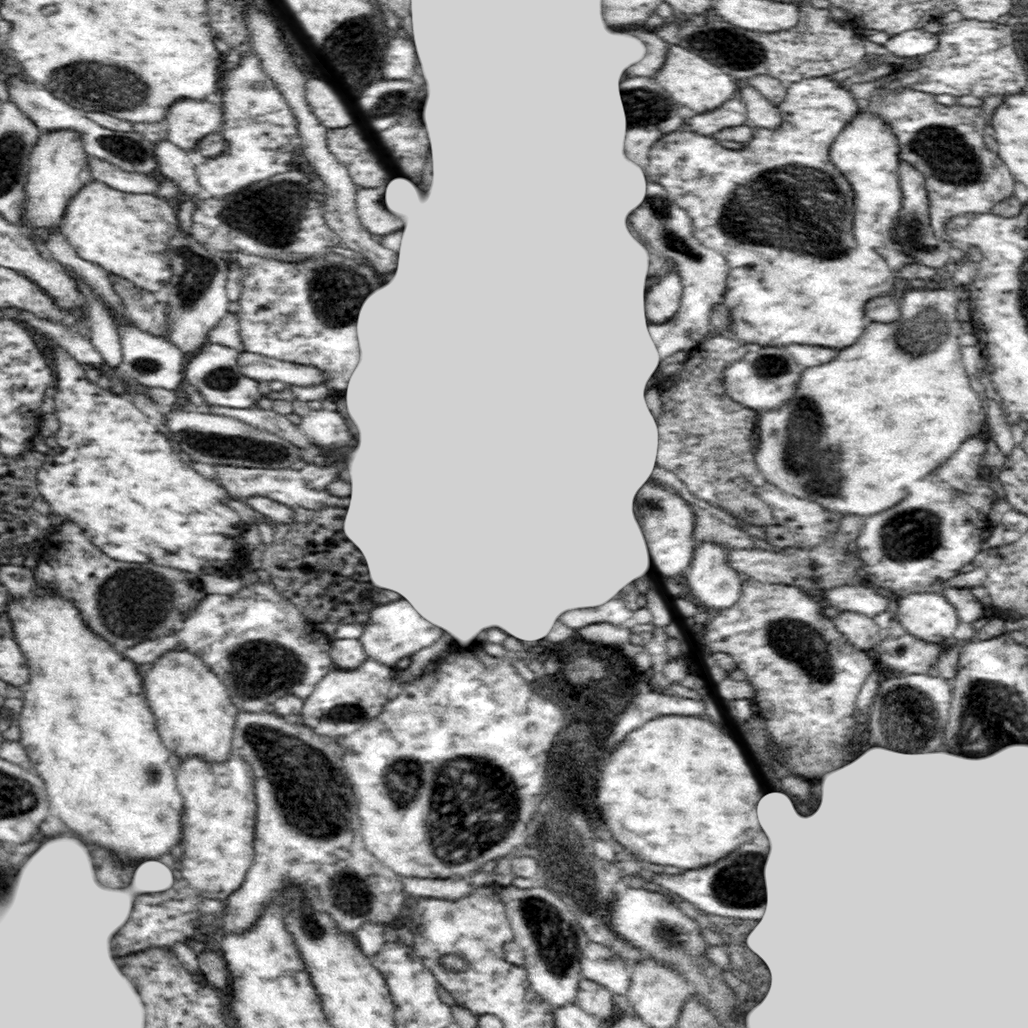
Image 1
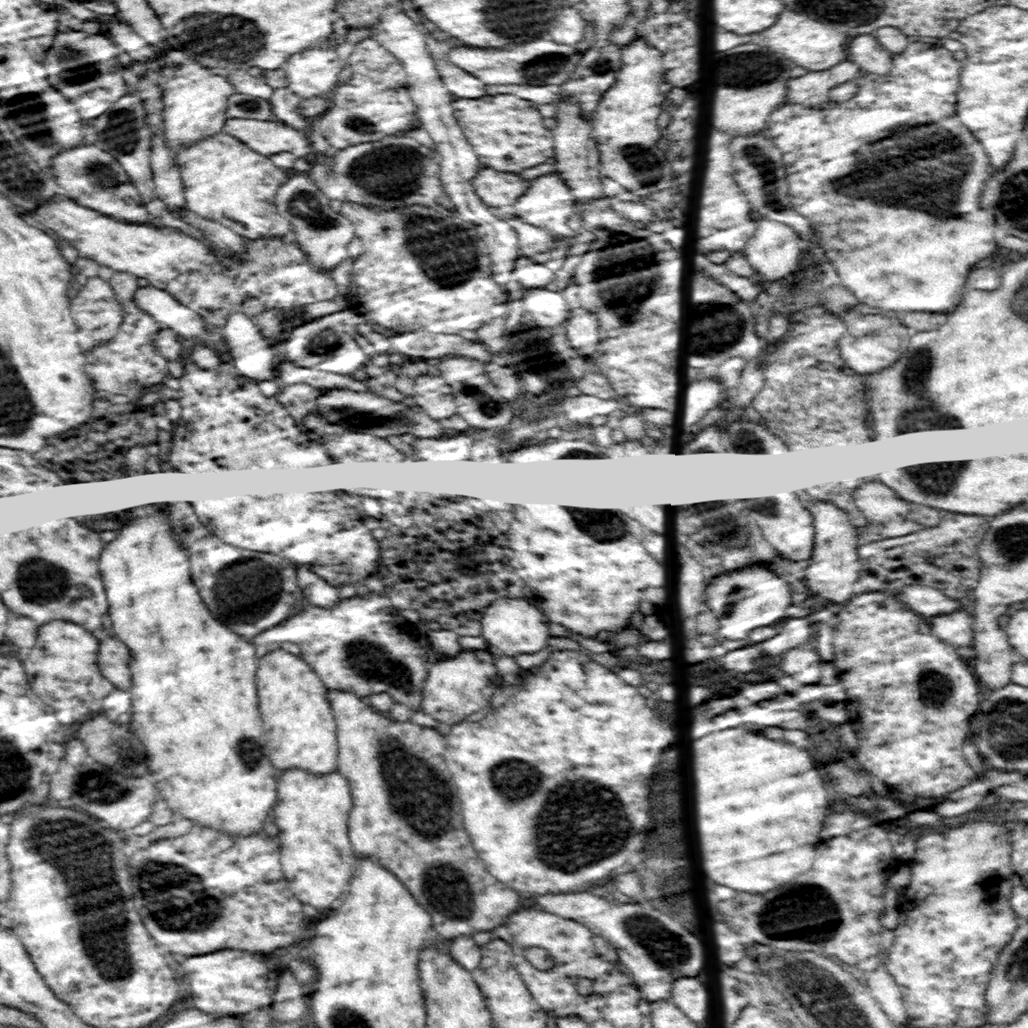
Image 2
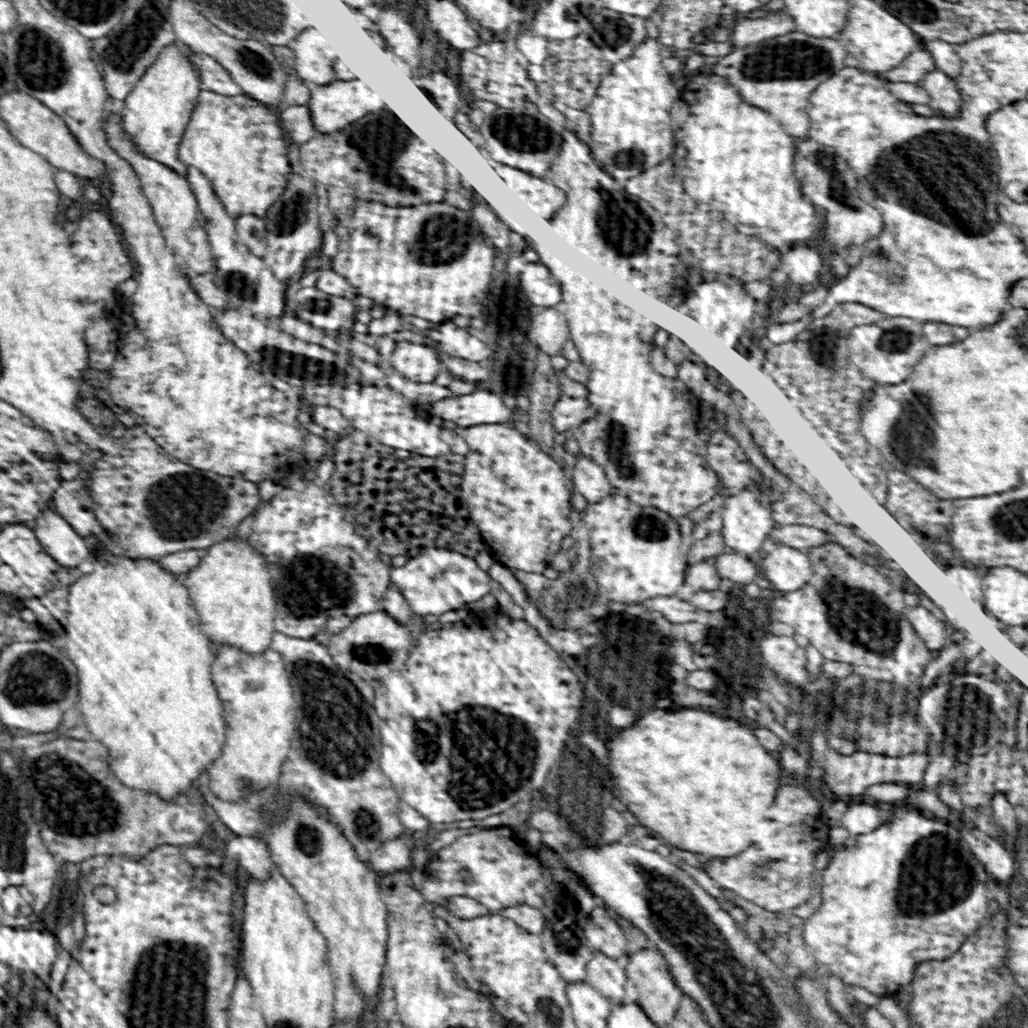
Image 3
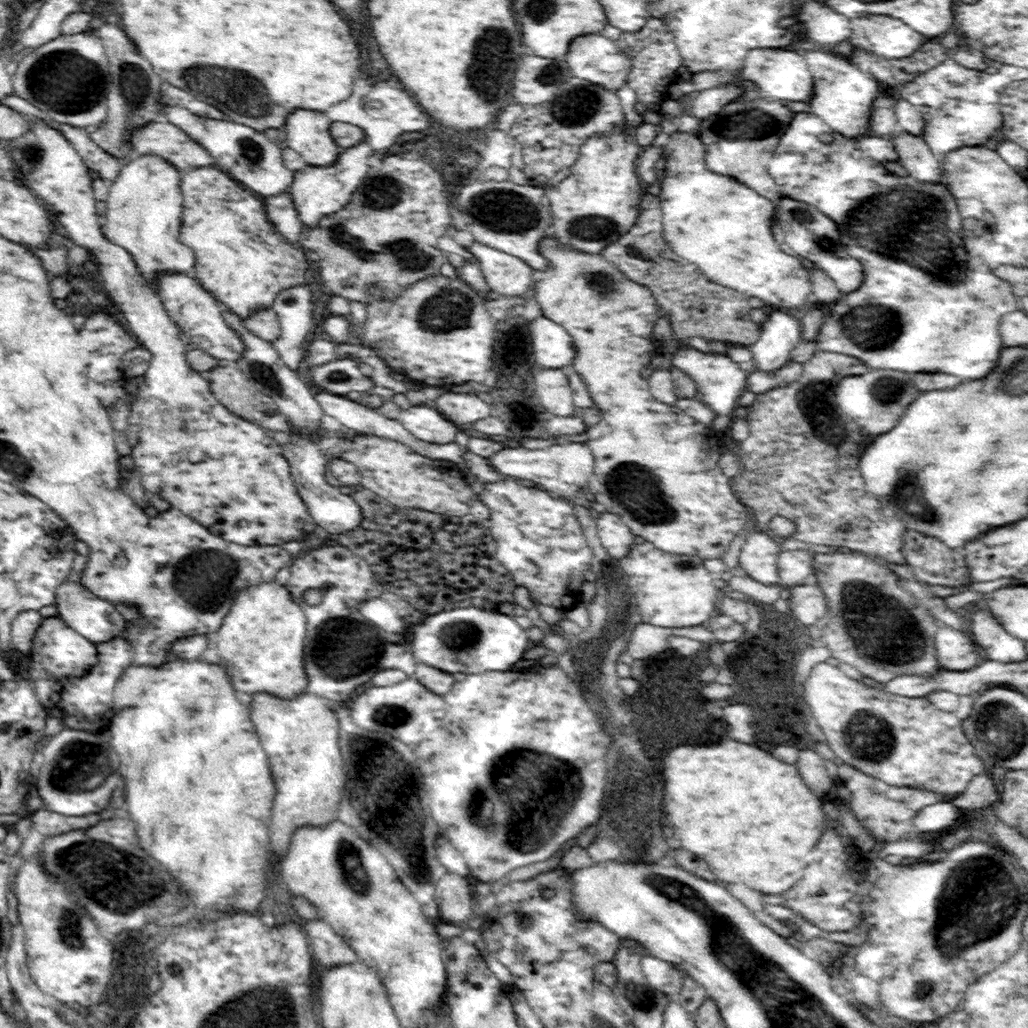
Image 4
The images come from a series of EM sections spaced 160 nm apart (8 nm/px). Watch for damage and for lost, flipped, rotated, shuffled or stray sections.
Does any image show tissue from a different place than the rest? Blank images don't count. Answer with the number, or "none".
none

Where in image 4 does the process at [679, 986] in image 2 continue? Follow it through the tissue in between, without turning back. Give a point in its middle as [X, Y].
[679, 1027]

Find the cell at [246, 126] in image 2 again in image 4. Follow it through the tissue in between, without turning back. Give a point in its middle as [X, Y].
[162, 138]

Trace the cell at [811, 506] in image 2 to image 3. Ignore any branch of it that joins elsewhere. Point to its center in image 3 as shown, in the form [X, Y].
[788, 569]

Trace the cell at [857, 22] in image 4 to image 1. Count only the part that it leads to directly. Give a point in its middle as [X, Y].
[744, 10]

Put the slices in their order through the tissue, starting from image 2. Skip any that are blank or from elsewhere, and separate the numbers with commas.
2, 1, 3, 4

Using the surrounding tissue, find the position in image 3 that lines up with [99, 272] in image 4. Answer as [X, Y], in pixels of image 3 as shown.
[96, 189]

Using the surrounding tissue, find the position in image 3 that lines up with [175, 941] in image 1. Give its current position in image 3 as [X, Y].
[189, 850]

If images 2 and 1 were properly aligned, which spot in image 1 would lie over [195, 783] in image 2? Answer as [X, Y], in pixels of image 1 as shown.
[98, 787]

